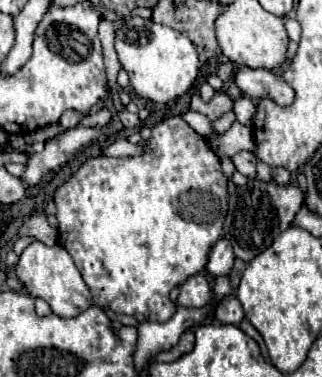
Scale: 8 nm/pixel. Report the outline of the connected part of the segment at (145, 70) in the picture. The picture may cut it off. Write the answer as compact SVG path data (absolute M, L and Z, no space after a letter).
M130 17L116 23L114 47L122 69L130 75L134 91L148 101L170 103L184 95L198 77L198 53L194 43L166 25L142 17Z

